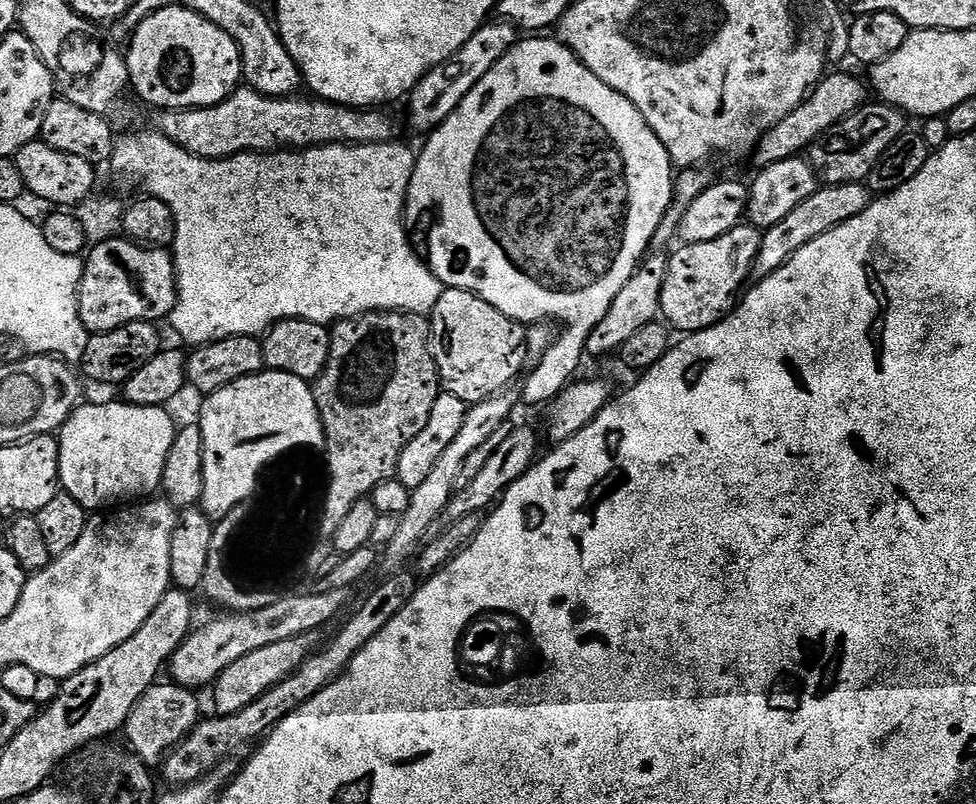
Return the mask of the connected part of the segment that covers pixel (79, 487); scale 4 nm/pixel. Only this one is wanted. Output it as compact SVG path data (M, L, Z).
M81 403L60 428L60 483L63 491L72 495L86 510L104 510L121 502L136 502L148 498L159 489L162 469L166 466L166 454L176 437L177 421L172 421L167 407L151 408L120 404Z

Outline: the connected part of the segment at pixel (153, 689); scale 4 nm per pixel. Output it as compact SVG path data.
M167 683L152 684L146 690L146 694L138 698L134 710L130 710L130 718L122 729L123 735L128 735L127 747L134 753L135 759L149 766L163 765L170 749L182 742L186 734L190 734L190 730L202 719L200 704L196 701L197 693L193 689L183 688L178 683Z

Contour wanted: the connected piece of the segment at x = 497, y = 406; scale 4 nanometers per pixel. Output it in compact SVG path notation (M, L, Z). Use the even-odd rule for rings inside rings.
M508 394L488 396L482 402L469 407L466 420L462 422L462 430L458 430L454 442L450 442L450 447L438 457L438 462L435 464L434 470L430 470L426 482L422 482L422 486L411 489L410 506L406 506L406 510L398 517L398 530L395 531L394 538L388 543L387 549L383 553L383 563L385 560L392 567L392 570L396 570L403 565L400 563L408 555L410 555L409 557L413 555L417 545L428 536L430 526L440 518L442 510L446 510L450 498L456 491L454 481L458 478L458 473L462 471L466 458L473 450L478 450L478 446L482 446L482 442L486 442L486 438L490 438L490 434L494 434L494 430L498 430L498 426L505 424L511 412L512 400ZM412 547L414 547L413 552Z

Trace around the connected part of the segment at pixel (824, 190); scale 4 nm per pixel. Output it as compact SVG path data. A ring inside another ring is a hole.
M863 183L825 184L817 187L816 192L810 198L806 198L806 202L794 206L794 210L790 210L790 214L786 214L782 222L778 222L761 235L754 269L755 279L765 280L767 276L774 274L774 270L781 268L795 252L802 250L806 242L814 242L814 238L826 234L826 230L834 230L834 226L850 222L850 218L862 214L862 210L866 210L866 206L872 203L873 199L873 193L869 192Z

